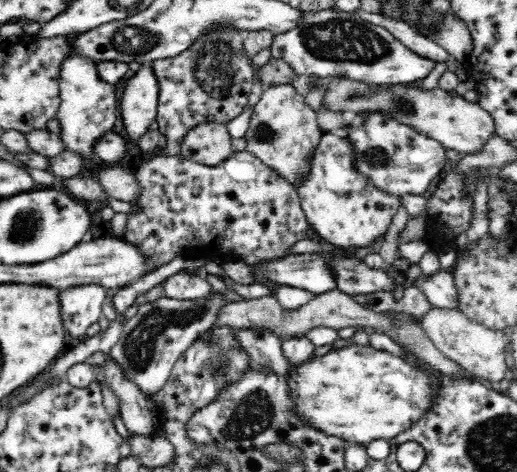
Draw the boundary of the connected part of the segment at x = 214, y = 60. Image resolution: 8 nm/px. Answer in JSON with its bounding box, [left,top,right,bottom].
[138,28,255,160]

